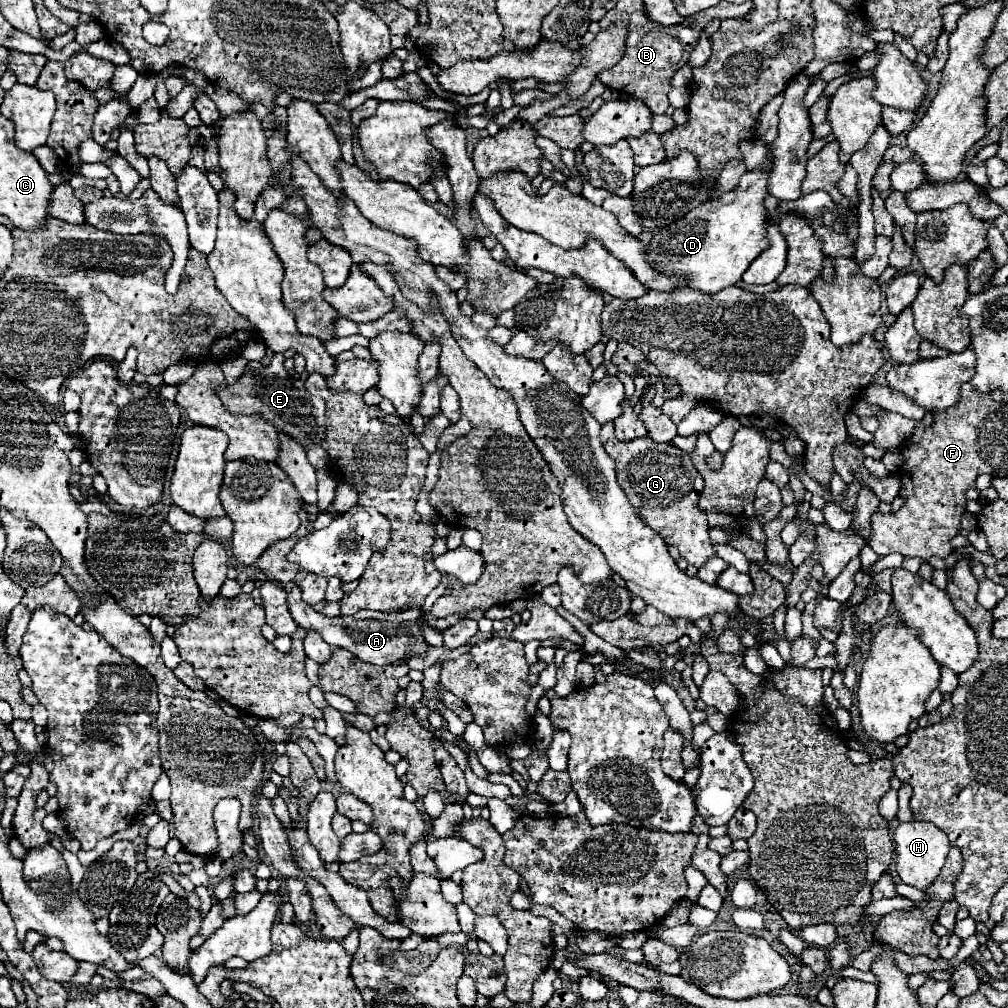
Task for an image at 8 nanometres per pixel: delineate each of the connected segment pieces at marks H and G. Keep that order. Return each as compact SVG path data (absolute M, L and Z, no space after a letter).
M910 820L910 822L900 822L896 832L894 832L894 842L896 842L896 870L902 882L916 886L918 890L926 890L926 886L930 886L948 856L950 850L950 842L948 836L938 830L938 826L934 826L932 822L918 822L918 820Z
M612 436L604 448L616 462L618 484L622 486L630 504L640 514L640 518L664 538L668 546L676 546L680 556L696 568L700 568L706 558L716 556L708 538L706 514L698 508L698 496L704 482L686 452L670 442L658 444L648 436L630 442L620 442Z

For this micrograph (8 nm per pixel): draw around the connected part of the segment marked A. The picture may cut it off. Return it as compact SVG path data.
M292 588L288 592L286 604L288 604L292 618L298 622L300 628L318 630L326 642L332 642L332 638L340 638L340 644L332 644L332 646L346 648L354 656L358 656L358 658L362 658L364 662L370 662L370 664L378 664L378 666L394 664L404 656L406 658L420 656L420 654L426 654L432 648L428 644L428 640L424 638L424 630L422 630L422 624L420 624L420 618L426 614L422 608L414 608L414 610L406 610L406 612L398 612L398 614L360 610L354 616L334 616L334 618L330 618L330 616L316 612L312 606L308 606L302 600L300 588Z

